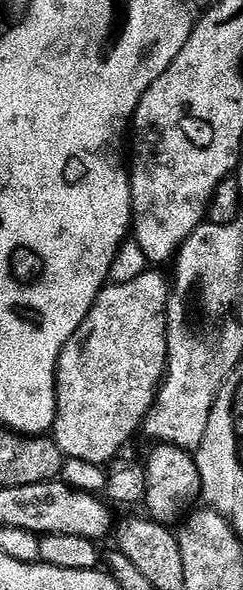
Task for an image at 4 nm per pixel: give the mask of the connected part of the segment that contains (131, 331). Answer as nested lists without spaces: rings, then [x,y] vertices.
[[[147,269],[135,281],[126,283],[113,283],[106,285],[99,293],[99,297],[94,301],[93,308],[89,311],[89,316],[81,322],[79,329],[67,341],[63,353],[57,362],[57,419],[53,422],[51,437],[57,443],[62,456],[78,459],[81,463],[101,463],[108,465],[113,459],[122,454],[121,451],[129,443],[129,438],[133,434],[142,430],[145,414],[153,408],[153,402],[157,400],[157,388],[161,386],[162,379],[165,378],[165,364],[168,363],[167,357],[167,337],[165,336],[165,307],[169,304],[171,294],[171,283],[168,278],[160,275],[160,270]]]

